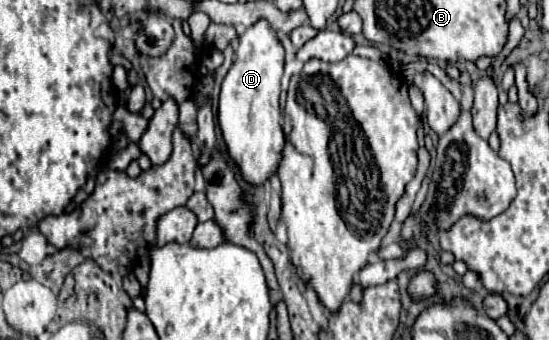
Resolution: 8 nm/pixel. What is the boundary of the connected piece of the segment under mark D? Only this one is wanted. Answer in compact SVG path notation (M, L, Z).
M260 18L240 36L236 60L228 70L218 102L218 124L222 128L230 156L242 170L250 184L264 184L280 162L284 148L284 134L280 126L280 80L284 72L284 48L268 24Z

